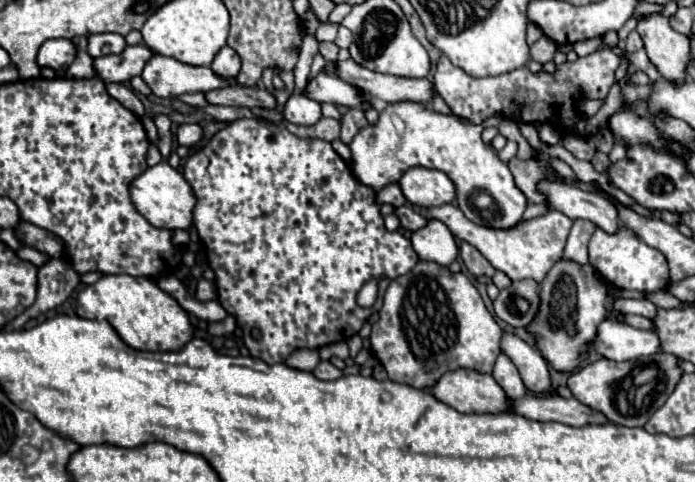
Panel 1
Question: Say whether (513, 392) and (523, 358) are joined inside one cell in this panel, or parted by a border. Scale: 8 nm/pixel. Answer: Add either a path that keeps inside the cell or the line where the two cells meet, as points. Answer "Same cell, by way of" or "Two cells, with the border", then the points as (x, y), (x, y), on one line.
Two cells, with the border (501, 351), (504, 351), (516, 365), (528, 394)

